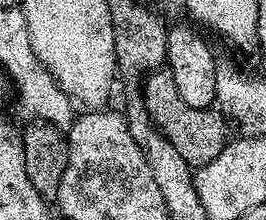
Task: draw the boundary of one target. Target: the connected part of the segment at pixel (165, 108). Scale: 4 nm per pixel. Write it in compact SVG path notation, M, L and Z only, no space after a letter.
M166 68L147 73L141 86L140 97L146 106L148 116L154 121L154 127L166 137L172 148L176 148L176 152L180 152L180 156L184 156L190 167L203 166L220 156L228 141L228 122L217 109L205 110L184 104L184 100L180 100L180 92L176 92L176 84L169 69Z

